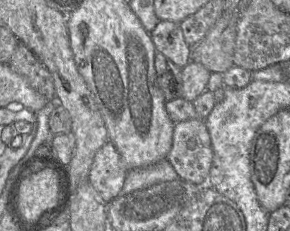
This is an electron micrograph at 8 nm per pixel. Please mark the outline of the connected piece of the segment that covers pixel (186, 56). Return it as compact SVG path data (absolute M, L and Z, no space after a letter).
M160 20L150 33L156 51L177 67L183 68L191 61L191 47L185 42L180 25Z

